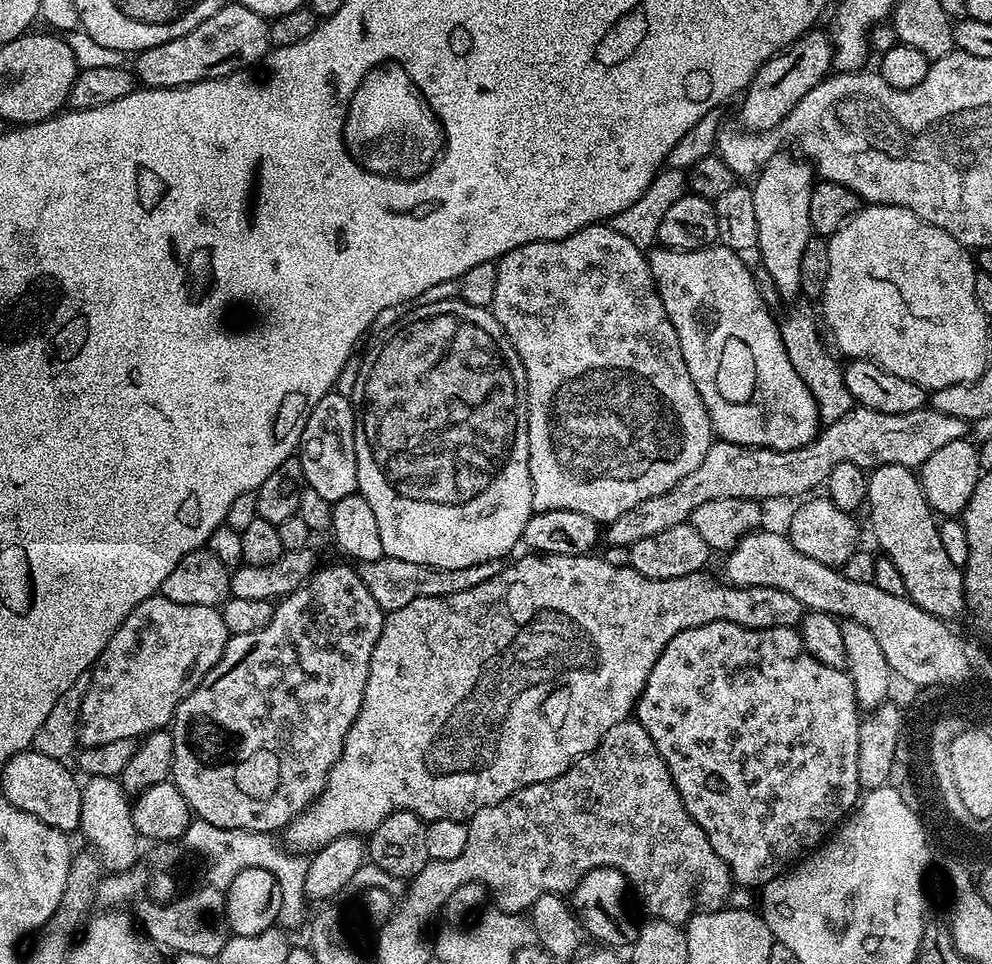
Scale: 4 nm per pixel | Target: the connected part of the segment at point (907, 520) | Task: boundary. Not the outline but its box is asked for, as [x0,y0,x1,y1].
[866,464,966,622]

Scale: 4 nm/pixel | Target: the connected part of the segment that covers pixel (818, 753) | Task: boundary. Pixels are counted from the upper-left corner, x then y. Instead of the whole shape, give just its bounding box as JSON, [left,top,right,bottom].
[634,620,862,890]

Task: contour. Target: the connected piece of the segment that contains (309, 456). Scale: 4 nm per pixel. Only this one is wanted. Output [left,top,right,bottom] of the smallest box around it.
[298,391,357,502]

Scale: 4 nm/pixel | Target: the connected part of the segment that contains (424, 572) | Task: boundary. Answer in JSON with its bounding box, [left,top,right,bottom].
[358,556,502,614]

